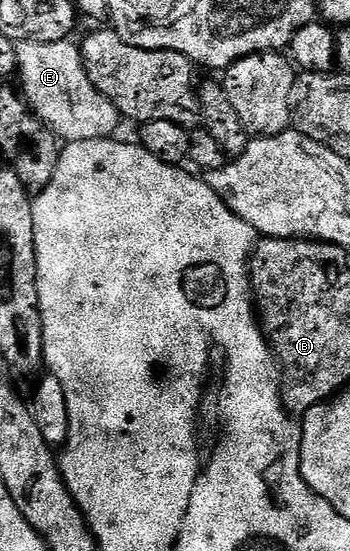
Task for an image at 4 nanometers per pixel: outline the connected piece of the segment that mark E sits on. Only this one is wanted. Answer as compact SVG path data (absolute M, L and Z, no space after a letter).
M67 39L65 41L53 41L52 43L40 43L39 41L28 41L17 46L18 50L18 71L17 76L22 77L22 85L20 84L21 92L24 94L27 105L34 110L35 115L37 115L45 125L54 132L55 137L61 139L63 142L69 143L71 141L105 141L107 139L113 138L114 133L118 129L118 121L120 122L120 114L118 108L110 102L110 100L104 96L103 93L97 89L92 83L92 79L88 77L88 71L84 67L82 62L82 51L77 44L73 45L73 40Z

